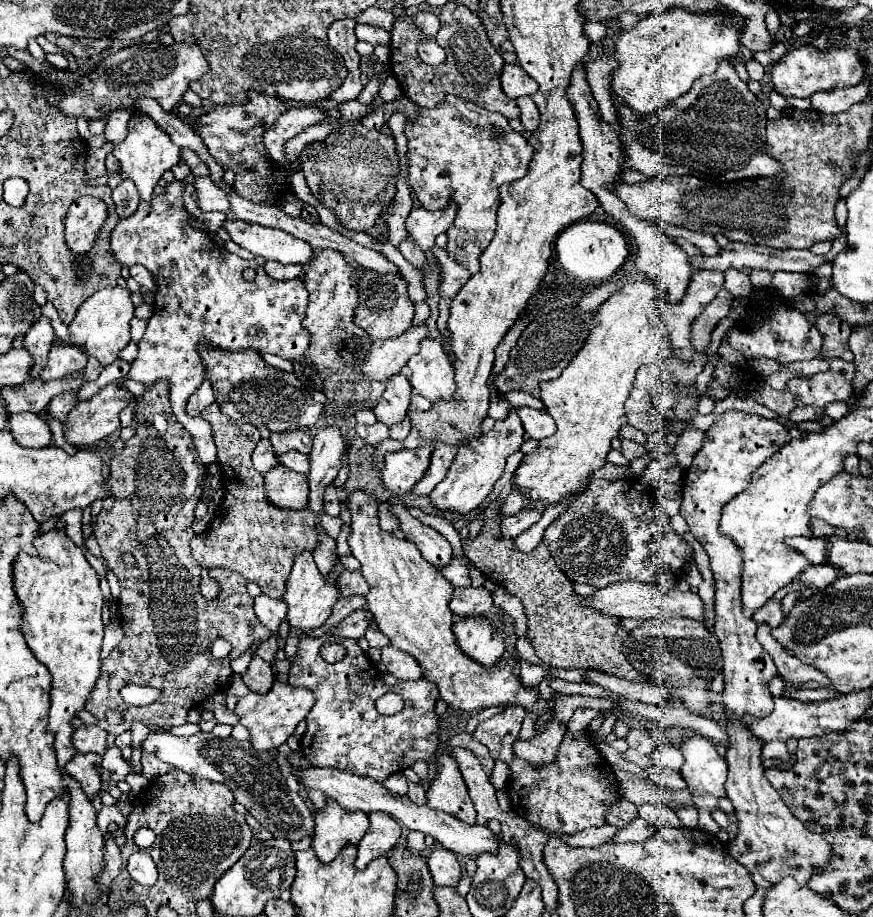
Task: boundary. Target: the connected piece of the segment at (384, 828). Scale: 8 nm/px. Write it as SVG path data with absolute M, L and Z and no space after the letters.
M370 812L370 828L366 836L358 844L358 856L356 856L356 868L364 870L366 864L374 858L380 858L390 848L396 846L398 838L402 836L402 828L392 816L386 812Z

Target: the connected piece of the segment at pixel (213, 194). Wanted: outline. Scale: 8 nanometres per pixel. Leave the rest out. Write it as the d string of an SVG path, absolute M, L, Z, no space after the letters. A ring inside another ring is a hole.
M200 176L194 182L196 192L198 192L198 206L204 212L228 212L230 210L230 200L228 194L214 184L210 176Z

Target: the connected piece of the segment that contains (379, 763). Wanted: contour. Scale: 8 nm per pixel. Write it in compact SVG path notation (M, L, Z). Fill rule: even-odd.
M322 634L320 638L302 636L300 646L298 646L298 656L300 658L290 668L288 682L292 686L304 686L304 688L308 688L314 694L314 700L316 700L314 706L312 706L312 710L310 710L310 714L306 716L308 730L302 736L302 744L300 744L302 754L310 760L312 766L334 766L334 768L348 770L348 772L358 774L358 776L370 776L376 782L382 782L390 774L406 770L416 760L426 760L428 762L428 760L434 758L436 746L438 746L438 714L436 714L438 692L436 692L436 684L432 684L427 679L420 679L415 681L400 681L398 684L388 688L382 682L382 678L378 676L372 660L358 646L358 642L352 640L352 638L334 638L334 636L328 636L328 634ZM326 642L338 642L338 644L342 644L346 648L346 656L340 662L328 664L320 656L320 648ZM390 691L402 696L404 707L400 714L382 716L376 710L376 700Z

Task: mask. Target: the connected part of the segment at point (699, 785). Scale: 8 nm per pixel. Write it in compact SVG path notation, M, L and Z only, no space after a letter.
M692 736L690 740L684 740L680 746L682 754L684 754L684 766L680 768L680 774L684 776L688 790L694 796L694 804L698 808L700 820L698 820L698 828L706 830L706 832L714 832L714 820L712 820L712 812L718 810L718 800L722 800L726 796L724 792L724 782L726 782L726 774L728 774L728 764L726 760L716 752L716 746L702 736Z

